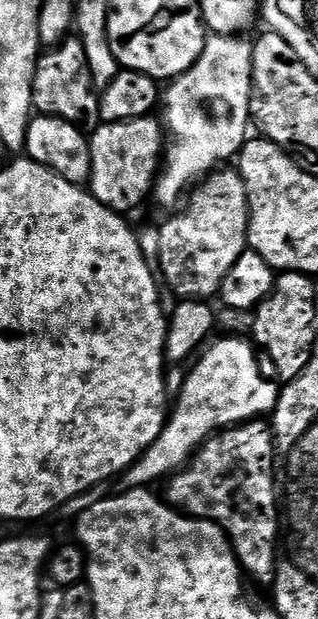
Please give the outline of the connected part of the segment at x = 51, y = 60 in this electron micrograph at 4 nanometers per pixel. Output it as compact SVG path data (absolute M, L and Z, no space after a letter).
M77 36L67 37L61 45L55 45L39 56L33 86L34 107L39 114L64 119L87 135L95 133L103 124L98 106L100 93L94 88L89 74L84 43Z

